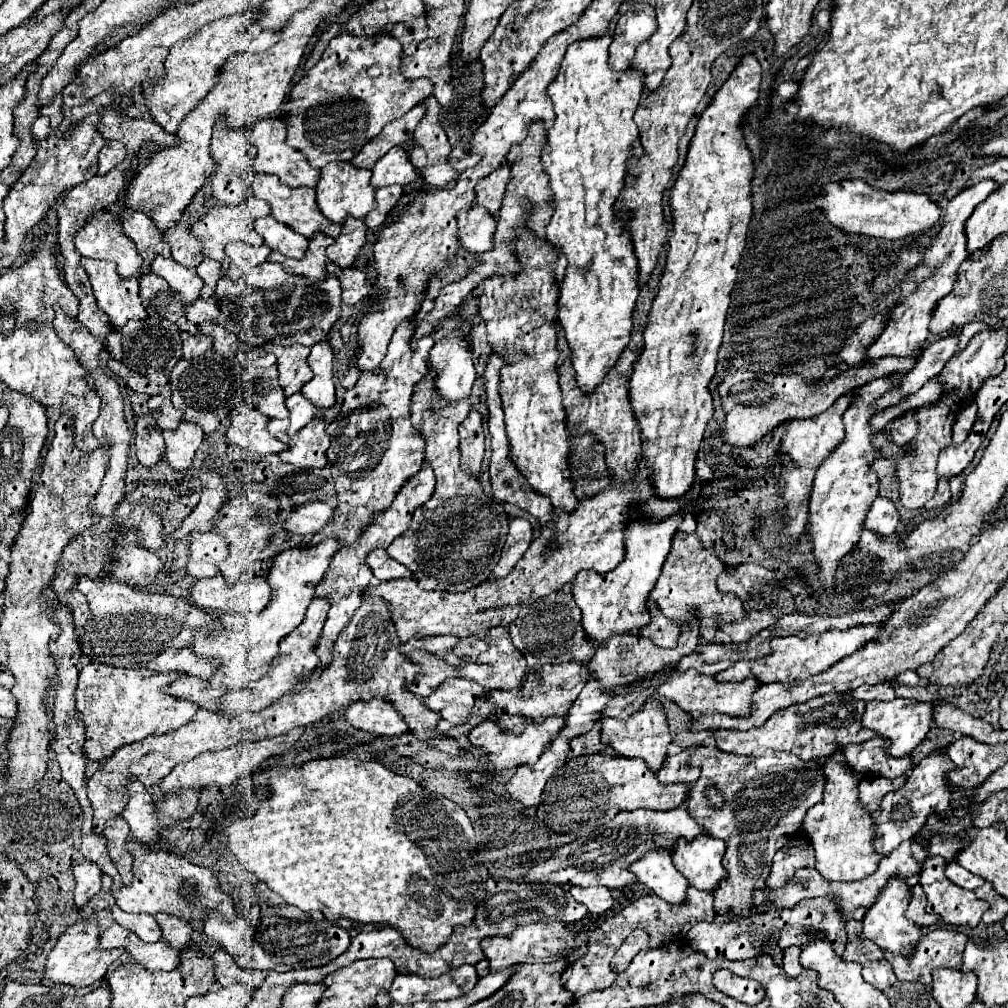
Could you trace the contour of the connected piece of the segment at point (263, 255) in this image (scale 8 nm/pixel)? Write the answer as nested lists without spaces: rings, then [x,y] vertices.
[[[230,243],[226,247],[226,253],[232,259],[226,277],[242,279],[242,275],[248,275],[254,271],[254,267],[262,265],[268,259],[268,255],[272,253],[272,249],[266,245],[256,249],[256,247],[250,247],[246,243]]]

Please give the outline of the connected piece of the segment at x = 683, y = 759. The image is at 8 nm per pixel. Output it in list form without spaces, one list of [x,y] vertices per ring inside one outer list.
[[[696,747],[668,757],[664,769],[660,769],[658,781],[660,783],[688,783],[688,785],[692,785],[698,779],[698,775],[700,775],[698,767],[694,769],[694,767],[688,765],[688,755],[692,751],[696,751]]]

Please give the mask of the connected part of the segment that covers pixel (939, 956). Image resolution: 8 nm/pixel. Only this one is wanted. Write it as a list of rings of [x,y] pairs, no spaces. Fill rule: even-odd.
[[[934,929],[934,931],[924,931],[920,943],[914,949],[912,959],[904,957],[904,955],[890,955],[884,953],[884,957],[890,961],[890,965],[894,967],[894,973],[900,981],[920,981],[924,985],[932,983],[932,971],[938,967],[950,967],[950,969],[960,969],[962,967],[962,951],[966,947],[968,941],[974,941],[978,945],[982,945],[984,941],[980,939],[972,939],[960,931],[954,929]]]

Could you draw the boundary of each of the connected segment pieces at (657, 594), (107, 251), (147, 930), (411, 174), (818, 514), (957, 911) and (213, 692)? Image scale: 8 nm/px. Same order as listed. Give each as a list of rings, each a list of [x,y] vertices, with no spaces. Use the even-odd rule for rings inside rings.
[[[676,531],[674,539],[672,539],[672,549],[670,549],[670,555],[666,557],[664,565],[662,565],[662,573],[660,573],[660,579],[656,581],[656,587],[650,591],[650,599],[658,603],[660,611],[674,619],[680,627],[686,625],[686,613],[690,609],[696,609],[696,613],[702,617],[702,629],[700,629],[700,635],[706,637],[708,641],[714,641],[716,633],[718,633],[718,623],[716,619],[722,617],[724,621],[738,621],[742,617],[746,617],[746,611],[742,607],[742,601],[728,593],[728,595],[722,595],[718,589],[716,589],[716,577],[724,571],[724,563],[714,557],[712,551],[708,551],[706,547],[700,547],[698,543],[702,543],[698,539],[696,533],[680,533]]]
[[[94,211],[94,217],[88,219],[86,227],[82,227],[82,231],[78,231],[78,235],[74,235],[74,247],[82,257],[98,257],[102,261],[116,263],[118,273],[122,277],[140,277],[142,257],[138,255],[134,241],[130,241],[122,233],[122,221],[118,219],[118,223],[114,223],[114,219],[110,219],[110,211]]]
[[[118,905],[112,909],[112,915],[114,915],[114,919],[122,927],[130,929],[132,933],[136,933],[142,941],[156,943],[162,937],[160,935],[160,927],[158,927],[158,923],[156,923],[156,919],[152,915],[144,915],[144,913],[124,913],[124,911],[120,911]]]
[[[392,147],[376,165],[372,175],[372,187],[388,187],[388,185],[408,185],[420,179],[420,173],[410,163],[408,151],[402,147]]]
[[[884,375],[882,379],[874,379],[866,383],[866,387],[858,389],[856,399],[844,413],[844,425],[846,425],[846,437],[840,443],[840,447],[820,465],[814,487],[812,487],[812,497],[810,497],[810,533],[812,533],[812,547],[816,555],[816,563],[820,567],[820,585],[832,589],[834,573],[838,567],[838,561],[852,551],[852,547],[858,543],[860,533],[862,533],[862,519],[866,517],[866,507],[878,497],[878,475],[872,469],[872,463],[876,459],[882,459],[878,451],[874,451],[872,439],[878,431],[886,431],[888,439],[894,445],[906,445],[916,433],[918,433],[918,419],[914,419],[914,411],[904,411],[896,419],[888,421],[882,429],[874,429],[870,425],[870,419],[880,411],[874,409],[874,401],[880,399],[884,393],[892,391],[898,387],[902,381],[902,375]]]
[[[938,857],[924,861],[920,885],[928,897],[926,911],[940,915],[940,921],[946,925],[976,927],[982,919],[982,913],[988,909],[988,903],[978,901],[974,891],[966,891],[948,881],[944,867],[946,861]]]
[[[182,675],[174,683],[170,683],[170,687],[164,687],[164,693],[174,695],[176,699],[192,701],[202,709],[220,713],[218,711],[218,701],[226,691],[224,689],[210,689],[208,683],[204,679],[200,679],[200,677]]]

